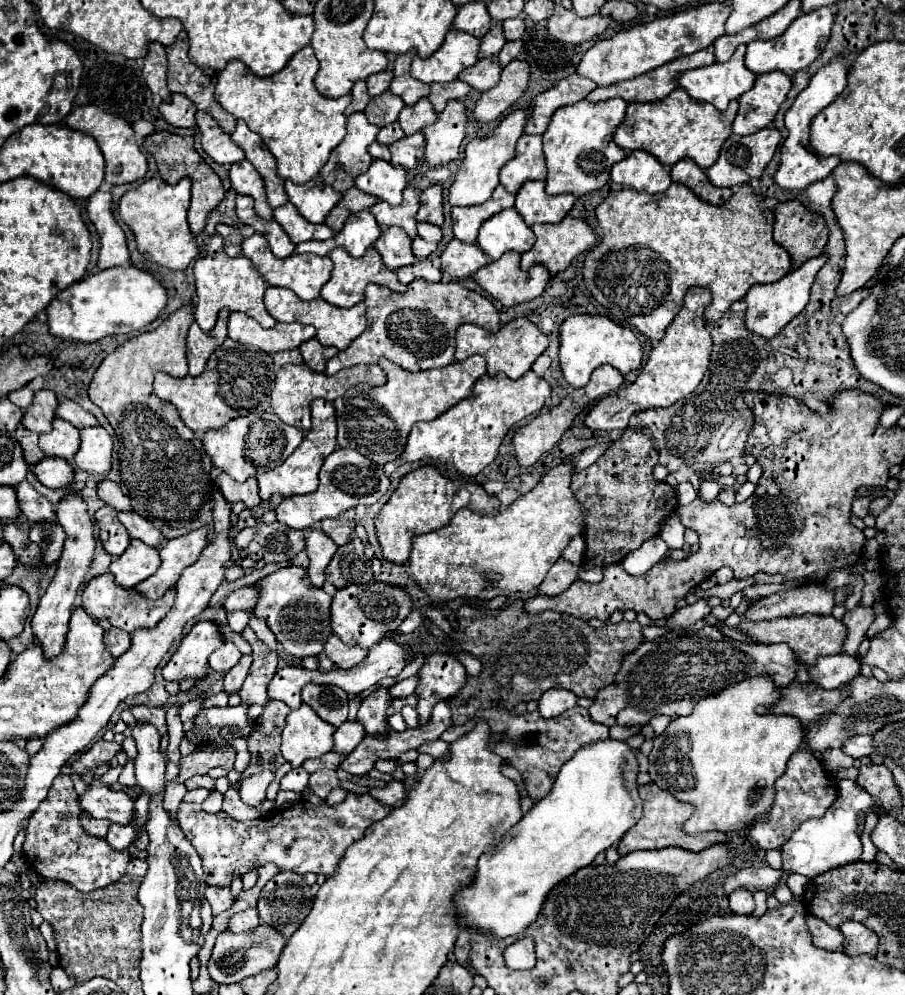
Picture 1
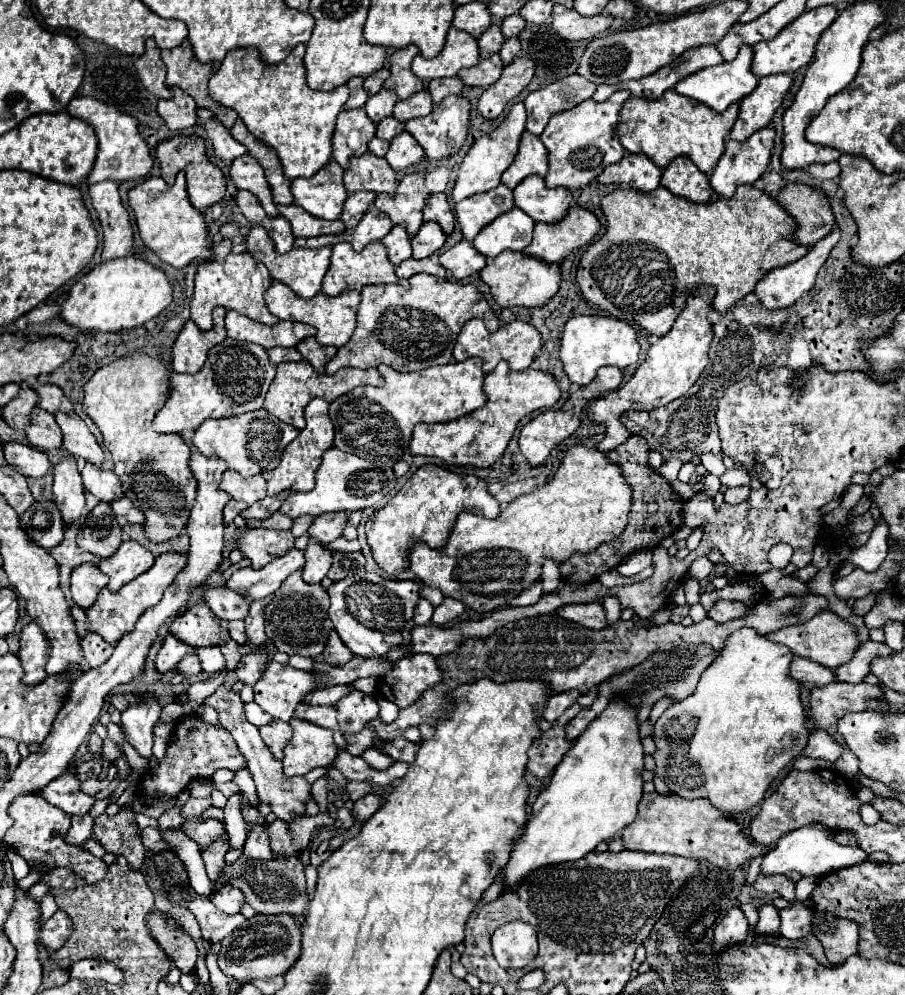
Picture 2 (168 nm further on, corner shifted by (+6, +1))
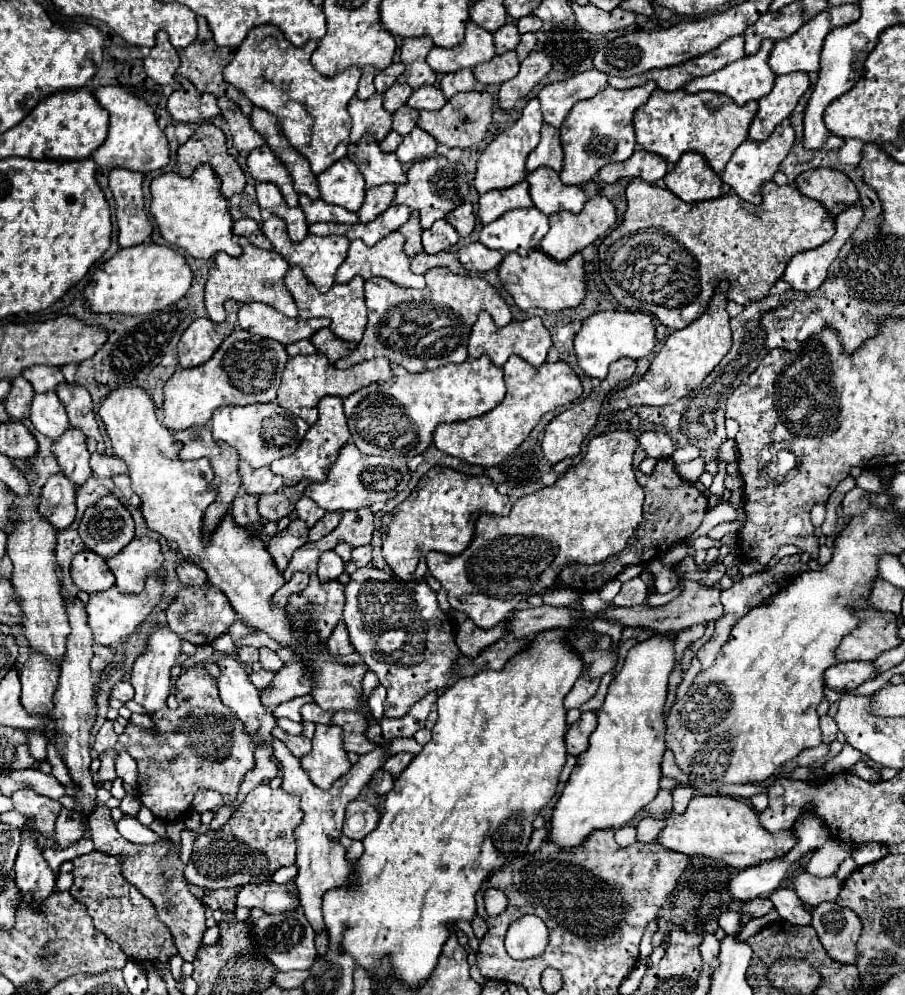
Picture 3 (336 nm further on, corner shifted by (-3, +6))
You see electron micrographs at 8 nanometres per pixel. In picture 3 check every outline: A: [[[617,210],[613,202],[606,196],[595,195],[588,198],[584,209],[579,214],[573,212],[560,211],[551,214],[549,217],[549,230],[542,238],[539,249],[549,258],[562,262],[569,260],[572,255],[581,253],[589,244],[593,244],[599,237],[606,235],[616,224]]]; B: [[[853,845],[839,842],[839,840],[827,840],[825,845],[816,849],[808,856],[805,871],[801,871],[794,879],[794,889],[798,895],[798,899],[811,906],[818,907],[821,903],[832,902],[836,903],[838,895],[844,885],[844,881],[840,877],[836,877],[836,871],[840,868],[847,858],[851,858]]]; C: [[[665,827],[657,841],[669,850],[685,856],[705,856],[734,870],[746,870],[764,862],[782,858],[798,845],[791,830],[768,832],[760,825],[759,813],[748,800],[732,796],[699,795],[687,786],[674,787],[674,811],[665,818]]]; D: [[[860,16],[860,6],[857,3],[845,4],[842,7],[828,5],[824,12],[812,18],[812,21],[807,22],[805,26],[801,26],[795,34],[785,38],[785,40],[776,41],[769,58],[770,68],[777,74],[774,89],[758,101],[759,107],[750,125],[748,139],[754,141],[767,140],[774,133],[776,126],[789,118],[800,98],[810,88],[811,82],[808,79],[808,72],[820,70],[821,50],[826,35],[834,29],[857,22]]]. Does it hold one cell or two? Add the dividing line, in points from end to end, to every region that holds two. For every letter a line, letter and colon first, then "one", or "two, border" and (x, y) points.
A: one
B: two, border (805, 871), (816, 876), (835, 875)
C: two, border (695, 793), (681, 813), (678, 814), (672, 811)
D: two, border (807, 73), (796, 70), (777, 76)

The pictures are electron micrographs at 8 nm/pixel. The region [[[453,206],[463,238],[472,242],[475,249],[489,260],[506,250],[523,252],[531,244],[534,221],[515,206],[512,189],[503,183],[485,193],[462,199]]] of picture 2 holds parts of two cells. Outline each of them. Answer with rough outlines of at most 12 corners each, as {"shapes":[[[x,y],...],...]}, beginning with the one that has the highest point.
{"shapes":[[[503,183],[453,206],[463,238],[516,207]],[[518,207],[499,215],[472,245],[492,260],[523,252],[534,221]]]}

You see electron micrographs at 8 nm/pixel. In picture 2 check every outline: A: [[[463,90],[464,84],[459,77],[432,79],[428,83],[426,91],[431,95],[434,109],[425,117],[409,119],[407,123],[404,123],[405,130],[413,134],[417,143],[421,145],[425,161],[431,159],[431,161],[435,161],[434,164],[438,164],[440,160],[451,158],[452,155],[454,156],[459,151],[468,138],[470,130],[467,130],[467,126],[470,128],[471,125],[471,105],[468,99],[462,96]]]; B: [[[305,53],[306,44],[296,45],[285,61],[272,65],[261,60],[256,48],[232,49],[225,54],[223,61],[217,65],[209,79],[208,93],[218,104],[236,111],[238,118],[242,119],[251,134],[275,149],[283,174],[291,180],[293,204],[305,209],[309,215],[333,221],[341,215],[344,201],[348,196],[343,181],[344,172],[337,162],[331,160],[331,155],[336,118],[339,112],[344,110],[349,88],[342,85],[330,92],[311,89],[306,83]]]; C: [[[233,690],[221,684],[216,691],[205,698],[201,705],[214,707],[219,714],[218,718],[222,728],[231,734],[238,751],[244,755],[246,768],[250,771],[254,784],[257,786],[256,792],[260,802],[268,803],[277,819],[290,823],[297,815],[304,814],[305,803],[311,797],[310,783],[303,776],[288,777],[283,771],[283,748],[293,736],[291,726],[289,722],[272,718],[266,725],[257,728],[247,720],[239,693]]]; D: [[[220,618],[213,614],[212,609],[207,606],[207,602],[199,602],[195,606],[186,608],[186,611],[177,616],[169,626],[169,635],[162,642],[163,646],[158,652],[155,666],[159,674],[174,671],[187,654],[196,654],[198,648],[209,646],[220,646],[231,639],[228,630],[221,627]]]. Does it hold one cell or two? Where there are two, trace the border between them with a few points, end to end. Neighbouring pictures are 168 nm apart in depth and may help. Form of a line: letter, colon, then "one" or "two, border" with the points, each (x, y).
A: two, border (461, 95), (449, 94), (434, 106)
B: two, border (330, 160), (309, 178), (298, 177), (291, 180)
C: two, border (258, 728), (258, 733), (268, 751), (275, 759), (281, 761)
D: two, border (169, 632), (184, 642), (198, 647)

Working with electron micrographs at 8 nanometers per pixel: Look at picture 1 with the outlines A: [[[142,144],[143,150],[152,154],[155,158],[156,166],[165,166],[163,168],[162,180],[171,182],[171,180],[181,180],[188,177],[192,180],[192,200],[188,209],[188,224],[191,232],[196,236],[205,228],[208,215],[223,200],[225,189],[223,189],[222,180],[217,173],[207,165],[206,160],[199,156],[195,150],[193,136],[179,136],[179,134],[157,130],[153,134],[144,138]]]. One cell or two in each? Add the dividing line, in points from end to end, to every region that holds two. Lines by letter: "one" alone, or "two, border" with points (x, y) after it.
A: one

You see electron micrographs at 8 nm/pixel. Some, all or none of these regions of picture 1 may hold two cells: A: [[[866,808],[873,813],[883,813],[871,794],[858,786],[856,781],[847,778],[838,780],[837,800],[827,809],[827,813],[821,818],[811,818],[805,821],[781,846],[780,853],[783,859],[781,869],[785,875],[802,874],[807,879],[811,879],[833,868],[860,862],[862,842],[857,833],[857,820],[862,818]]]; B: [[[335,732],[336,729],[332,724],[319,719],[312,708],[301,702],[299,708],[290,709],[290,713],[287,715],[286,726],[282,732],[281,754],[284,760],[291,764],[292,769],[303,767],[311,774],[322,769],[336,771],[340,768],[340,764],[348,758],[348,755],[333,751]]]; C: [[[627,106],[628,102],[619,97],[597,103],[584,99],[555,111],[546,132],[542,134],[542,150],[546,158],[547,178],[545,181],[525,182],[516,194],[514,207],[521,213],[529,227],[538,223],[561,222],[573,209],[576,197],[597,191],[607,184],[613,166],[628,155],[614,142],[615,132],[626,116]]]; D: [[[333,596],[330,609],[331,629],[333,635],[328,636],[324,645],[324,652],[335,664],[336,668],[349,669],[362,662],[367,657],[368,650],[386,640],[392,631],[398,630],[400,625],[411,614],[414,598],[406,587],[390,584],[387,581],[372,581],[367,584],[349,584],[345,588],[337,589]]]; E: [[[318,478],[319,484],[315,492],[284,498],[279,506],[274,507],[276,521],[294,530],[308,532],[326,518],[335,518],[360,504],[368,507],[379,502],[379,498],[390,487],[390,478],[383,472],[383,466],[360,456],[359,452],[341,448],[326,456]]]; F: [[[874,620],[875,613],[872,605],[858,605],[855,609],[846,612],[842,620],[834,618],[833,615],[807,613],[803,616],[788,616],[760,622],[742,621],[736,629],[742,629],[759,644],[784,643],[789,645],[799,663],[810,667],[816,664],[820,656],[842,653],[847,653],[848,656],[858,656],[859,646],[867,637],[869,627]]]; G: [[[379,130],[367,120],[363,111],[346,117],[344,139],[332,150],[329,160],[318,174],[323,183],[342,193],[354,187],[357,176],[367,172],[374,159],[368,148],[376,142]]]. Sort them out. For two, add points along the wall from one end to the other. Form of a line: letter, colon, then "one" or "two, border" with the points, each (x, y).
A: one
B: two, border (332, 751), (328, 751), (316, 758), (308, 759), (302, 766)
C: two, border (544, 181), (544, 189), (548, 193), (571, 193), (575, 197)
D: two, border (333, 634), (335, 633), (348, 645), (358, 645), (367, 650)
E: one
F: two, border (842, 620), (842, 623), (847, 628), (847, 634), (842, 643), (844, 652)
G: one

